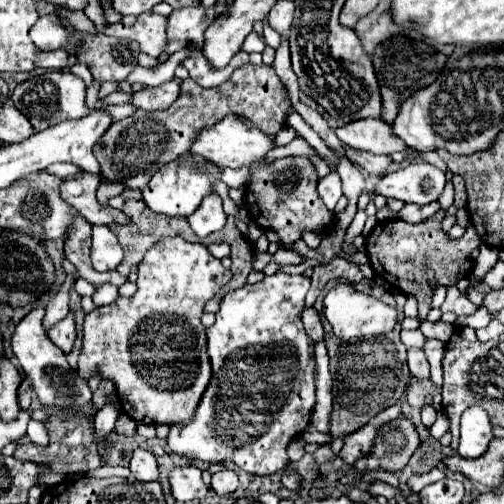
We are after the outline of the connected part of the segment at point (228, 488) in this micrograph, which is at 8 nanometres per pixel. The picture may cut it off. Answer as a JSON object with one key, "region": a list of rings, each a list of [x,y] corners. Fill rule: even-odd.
{"region":[[[225,468],[225,470],[215,472],[215,474],[213,474],[211,488],[213,488],[213,492],[219,494],[219,496],[229,496],[229,494],[233,494],[233,492],[239,488],[237,472],[231,470],[231,468]]]}

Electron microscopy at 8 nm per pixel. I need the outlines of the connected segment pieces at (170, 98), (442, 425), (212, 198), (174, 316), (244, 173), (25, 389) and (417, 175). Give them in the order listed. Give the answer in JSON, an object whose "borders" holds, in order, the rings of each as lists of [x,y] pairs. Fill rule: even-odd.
{"borders":[[[[171,80],[155,88],[145,88],[141,92],[135,92],[129,104],[133,104],[137,110],[155,112],[155,110],[167,110],[177,96],[179,96],[179,82]]],[[[439,412],[439,416],[437,416],[437,422],[431,426],[431,436],[435,438],[435,440],[439,440],[445,432],[449,430],[449,422],[447,422],[447,416],[443,414],[443,412]]],[[[207,194],[201,206],[187,220],[193,232],[201,238],[209,236],[211,232],[221,230],[225,226],[225,212],[223,212],[223,202],[219,194]]],[[[175,236],[161,238],[145,254],[137,274],[137,292],[131,298],[119,296],[113,304],[95,308],[85,316],[83,352],[79,356],[77,372],[85,380],[93,374],[99,374],[101,380],[113,380],[123,412],[137,424],[181,424],[191,420],[211,378],[207,336],[201,324],[203,306],[231,280],[231,270],[223,268],[221,260],[211,256],[205,246]]],[[[239,168],[239,170],[223,170],[221,180],[231,186],[231,188],[245,188],[249,178],[249,168]]],[[[23,380],[19,390],[17,390],[17,400],[19,400],[19,406],[21,410],[27,410],[29,404],[31,404],[31,384],[29,380]]],[[[417,160],[397,172],[385,174],[373,188],[375,194],[385,198],[399,198],[403,202],[413,204],[429,204],[439,198],[445,186],[445,174],[423,162]]]]}

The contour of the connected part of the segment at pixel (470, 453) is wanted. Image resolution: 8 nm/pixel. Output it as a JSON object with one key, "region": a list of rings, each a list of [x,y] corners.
{"region":[[[477,406],[465,410],[460,420],[460,442],[457,452],[463,458],[479,458],[487,452],[489,442],[493,440],[493,426],[487,412]]]}

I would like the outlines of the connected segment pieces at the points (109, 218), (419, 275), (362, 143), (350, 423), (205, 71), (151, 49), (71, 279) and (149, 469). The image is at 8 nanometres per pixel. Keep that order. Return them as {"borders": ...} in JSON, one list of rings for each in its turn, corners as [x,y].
{"borders":[[[[81,172],[75,176],[67,176],[61,182],[61,198],[77,210],[89,224],[127,224],[125,214],[111,206],[103,206],[95,198],[95,182],[101,182],[99,174]]],[[[439,210],[425,222],[409,224],[405,220],[387,220],[379,222],[375,230],[365,240],[365,252],[373,270],[397,286],[403,294],[415,296],[419,300],[419,318],[425,320],[431,310],[431,296],[437,286],[457,284],[461,278],[469,278],[473,270],[471,252],[481,244],[475,228],[469,226],[463,238],[453,240],[441,228],[441,220],[445,218],[445,210]]],[[[367,118],[355,120],[347,126],[335,130],[337,138],[355,150],[365,150],[371,154],[393,154],[393,152],[407,152],[403,140],[391,134],[391,126],[381,118]]],[[[323,320],[323,328],[333,376],[333,410],[329,416],[329,432],[333,438],[339,438],[353,434],[387,406],[393,406],[403,398],[405,386],[409,382],[407,350],[399,340],[401,324],[397,324],[389,334],[351,344],[335,338],[327,320]]],[[[198,50],[195,51],[189,58],[185,58],[181,62],[181,66],[185,66],[189,70],[189,76],[203,88],[215,88],[221,82],[225,82],[227,78],[231,78],[233,70],[247,64],[249,62],[249,54],[247,52],[239,52],[225,68],[214,69],[211,67],[209,61],[205,58],[203,53]]],[[[145,12],[137,16],[137,22],[133,26],[111,24],[107,26],[105,34],[135,40],[145,54],[157,58],[167,46],[167,18],[155,12]]],[[[67,274],[63,286],[59,288],[59,292],[49,300],[47,314],[45,314],[45,320],[43,320],[45,328],[53,326],[55,322],[59,322],[59,320],[63,320],[67,316],[67,312],[69,312],[69,290],[73,288],[75,280],[77,280],[75,274]]],[[[143,448],[133,450],[129,468],[131,468],[133,476],[137,480],[141,480],[141,482],[151,482],[151,480],[157,480],[157,476],[159,476],[159,470],[157,470],[157,462],[155,462],[153,452],[143,450]]]]}

